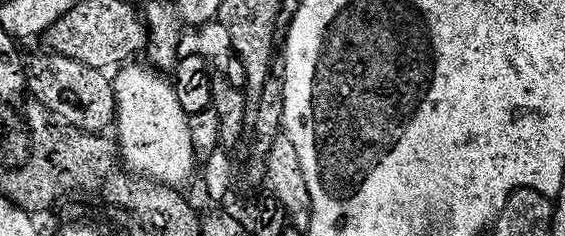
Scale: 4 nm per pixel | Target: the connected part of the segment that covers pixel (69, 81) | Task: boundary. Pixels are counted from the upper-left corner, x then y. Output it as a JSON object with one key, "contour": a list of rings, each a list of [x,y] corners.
{"contour":[[[44,52],[37,54],[24,61],[26,91],[29,96],[33,96],[36,102],[43,110],[47,111],[65,126],[79,128],[81,131],[89,133],[102,133],[109,125],[112,125],[116,117],[116,98],[110,77],[100,70],[91,69],[79,61],[54,54]]]}

